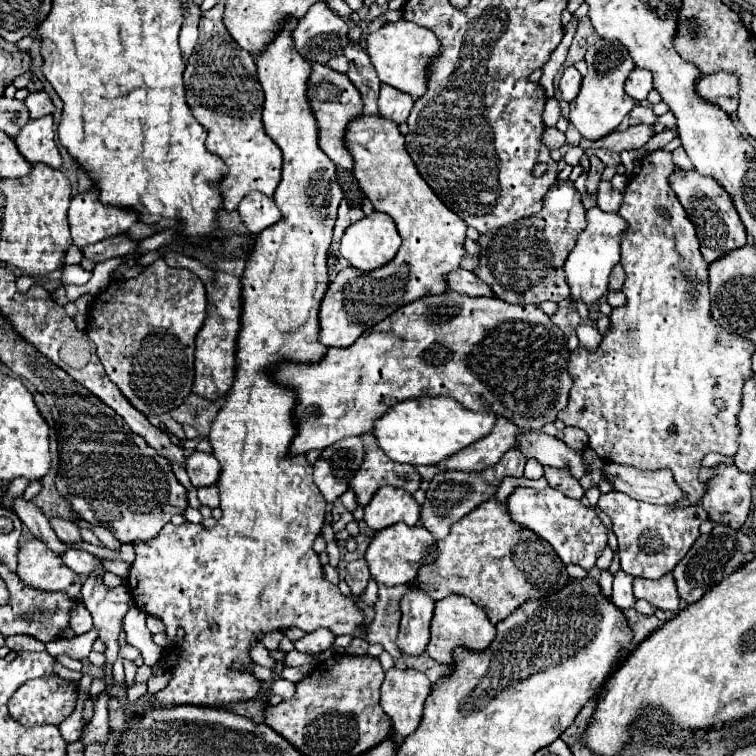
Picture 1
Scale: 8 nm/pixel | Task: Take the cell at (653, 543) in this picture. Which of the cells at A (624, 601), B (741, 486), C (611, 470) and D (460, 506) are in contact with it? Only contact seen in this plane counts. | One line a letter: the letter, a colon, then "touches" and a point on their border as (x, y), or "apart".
A: touches (627, 573)
B: touches (705, 509)
C: touches (646, 501)
D: apart

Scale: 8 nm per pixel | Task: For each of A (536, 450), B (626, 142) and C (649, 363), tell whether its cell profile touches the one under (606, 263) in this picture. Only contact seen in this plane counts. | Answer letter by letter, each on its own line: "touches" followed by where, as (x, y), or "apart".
A: apart
B: apart
C: touches (620, 235)

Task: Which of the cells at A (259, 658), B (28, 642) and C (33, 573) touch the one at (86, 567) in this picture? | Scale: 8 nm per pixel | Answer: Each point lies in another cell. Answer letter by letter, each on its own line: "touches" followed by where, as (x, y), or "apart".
A: apart
B: apart
C: touches (70, 568)

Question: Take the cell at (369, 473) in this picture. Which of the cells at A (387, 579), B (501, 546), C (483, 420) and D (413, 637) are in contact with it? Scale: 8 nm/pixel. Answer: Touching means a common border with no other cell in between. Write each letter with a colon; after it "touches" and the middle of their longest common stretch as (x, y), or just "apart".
A: apart
B: apart
C: touches (387, 455)
D: apart

